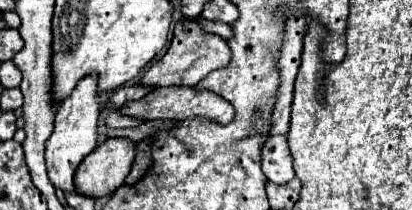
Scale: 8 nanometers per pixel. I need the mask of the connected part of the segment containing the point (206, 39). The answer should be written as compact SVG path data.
M180 19L174 27L174 37L172 43L166 51L166 55L156 61L140 79L142 85L146 87L194 87L198 85L208 73L226 67L226 63L230 61L230 47L226 45L226 41L218 35L208 35L202 31L202 27L198 25L198 21L188 21L188 19Z

